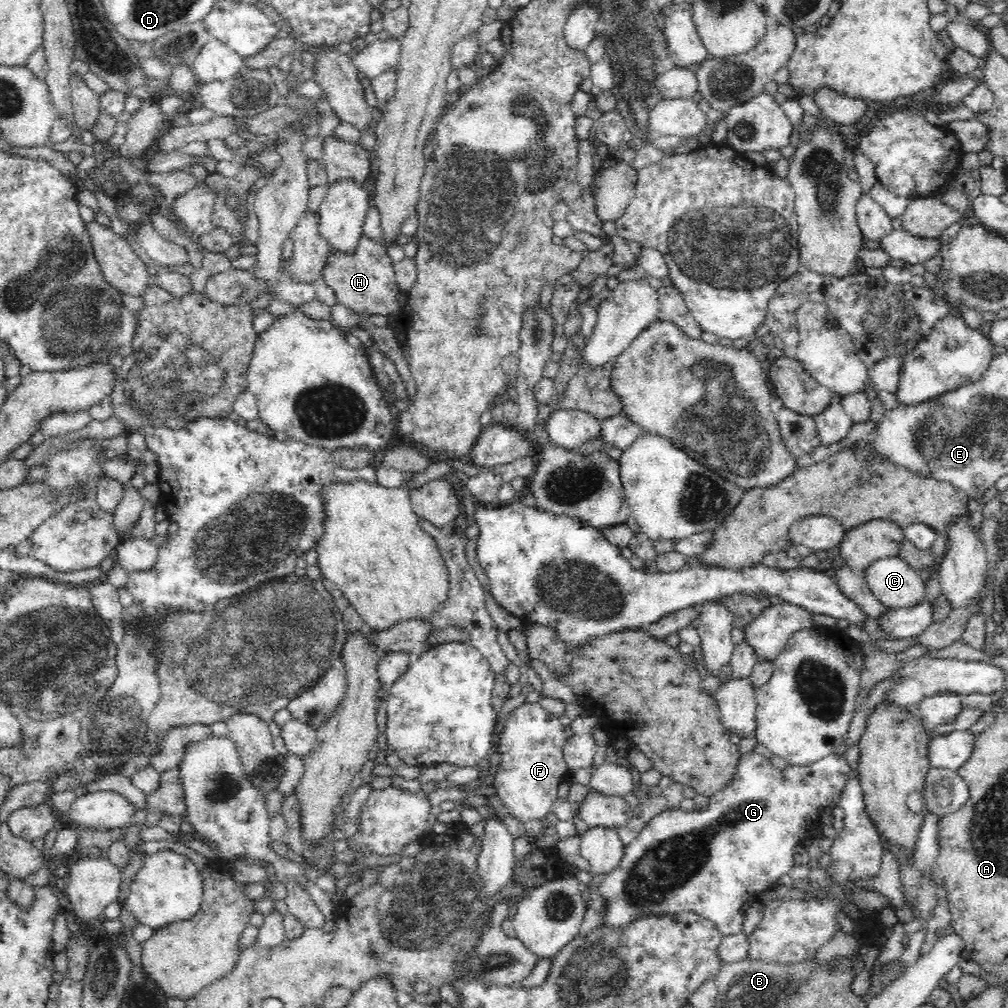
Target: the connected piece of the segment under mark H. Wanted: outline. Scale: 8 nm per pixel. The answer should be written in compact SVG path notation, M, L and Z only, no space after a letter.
M362 236L356 254L330 254L324 268L323 280L336 291L337 302L354 310L364 317L397 317L402 293L396 278L391 249L376 240Z

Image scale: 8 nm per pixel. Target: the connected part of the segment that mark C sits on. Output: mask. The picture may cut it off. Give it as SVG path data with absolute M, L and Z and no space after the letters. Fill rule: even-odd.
M889 556L871 562L865 579L872 593L889 607L907 607L922 602L926 582L909 562L900 556Z

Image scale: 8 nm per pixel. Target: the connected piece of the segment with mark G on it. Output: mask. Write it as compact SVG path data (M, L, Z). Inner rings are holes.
M754 751L742 755L730 782L727 782L717 793L709 796L709 807L706 811L684 812L681 808L676 810L667 809L664 814L650 821L650 824L642 830L640 836L626 848L621 866L616 871L606 874L599 887L600 895L607 900L606 920L604 920L607 922L604 922L604 924L622 926L630 922L631 918L638 918L638 915L642 914L650 914L651 911L666 914L672 911L694 910L697 914L712 920L725 936L741 932L744 926L744 918L741 914L743 904L752 904L760 900L759 897L764 895L769 887L775 886L781 876L788 875L791 868L796 866L794 848L811 836L815 832L815 828L820 827L827 820L830 810L841 807L842 796L844 796L850 778L853 777L852 771L852 766L846 761L844 752L840 752L840 754L831 752L808 766L788 763L785 768L776 768L770 763L770 758L765 758Z

